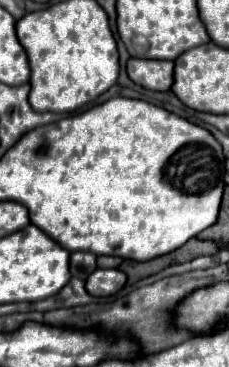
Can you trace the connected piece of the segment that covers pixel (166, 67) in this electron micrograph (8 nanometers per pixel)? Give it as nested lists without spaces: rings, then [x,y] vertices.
[[[130,58],[128,60],[128,76],[156,92],[166,92],[174,84],[174,62],[168,60],[142,60],[142,58]]]

